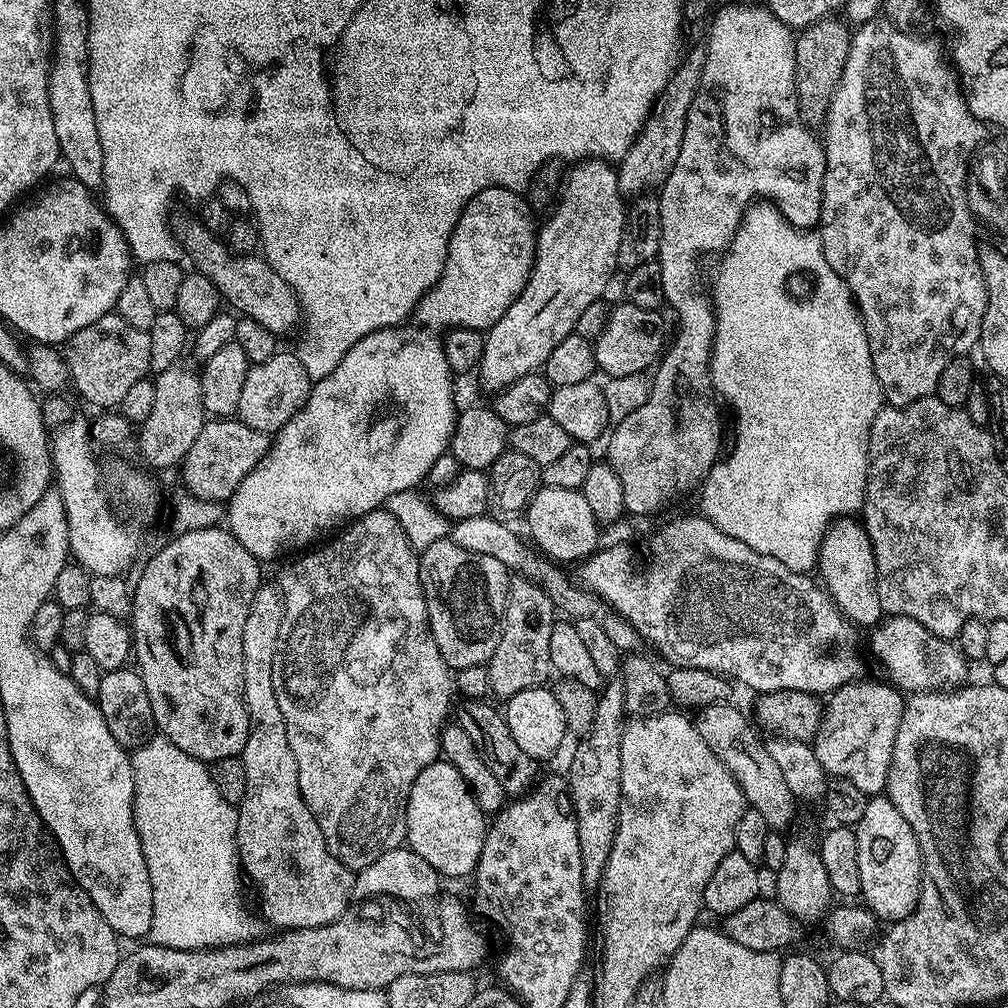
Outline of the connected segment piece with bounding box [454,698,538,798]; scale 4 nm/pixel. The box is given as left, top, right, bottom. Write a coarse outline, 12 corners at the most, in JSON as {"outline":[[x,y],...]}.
{"outline":[[457,699],[454,720],[482,762],[516,798],[533,787],[538,762],[525,754],[503,711]]}

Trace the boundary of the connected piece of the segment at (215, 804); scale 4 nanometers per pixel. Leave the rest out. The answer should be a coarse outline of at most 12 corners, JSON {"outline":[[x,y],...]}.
{"outline":[[159,734],[131,753],[147,939],[259,937],[237,805]]}

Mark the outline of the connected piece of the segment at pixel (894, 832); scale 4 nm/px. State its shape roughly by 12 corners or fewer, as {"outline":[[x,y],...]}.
{"outline":[[887,795],[854,831],[860,896],[877,921],[918,906],[920,847]]}

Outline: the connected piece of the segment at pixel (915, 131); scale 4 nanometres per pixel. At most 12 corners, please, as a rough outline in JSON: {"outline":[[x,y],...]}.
{"outline":[[859,25],[818,235],[893,408],[980,343],[985,125]]}

